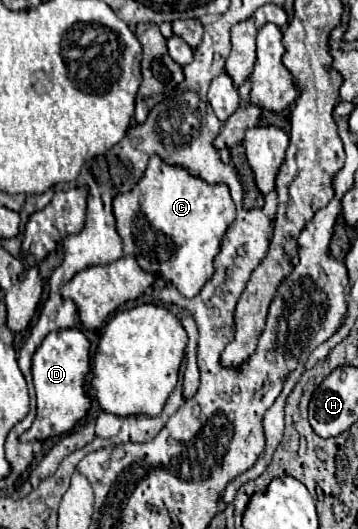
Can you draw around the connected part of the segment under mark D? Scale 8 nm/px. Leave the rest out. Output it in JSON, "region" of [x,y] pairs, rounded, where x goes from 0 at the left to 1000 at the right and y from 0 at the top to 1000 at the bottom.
{"region":[[[162,622],[128,633],[117,652],[89,671],[89,713],[101,732],[101,792],[56,834],[123,834],[196,815],[246,777],[251,754],[235,739],[235,713],[251,701],[251,648],[240,633],[201,622]]]}

